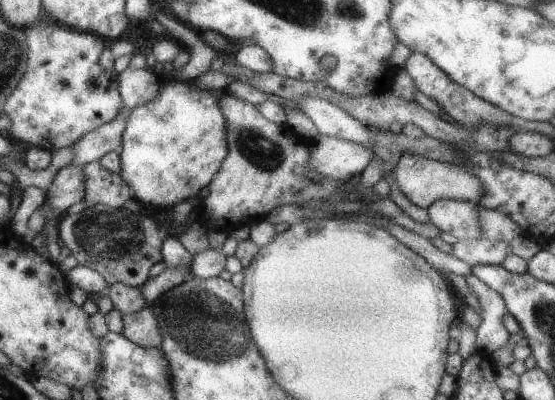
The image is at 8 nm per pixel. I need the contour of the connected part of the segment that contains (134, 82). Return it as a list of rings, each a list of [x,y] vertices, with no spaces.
[[[126,68],[117,77],[119,96],[122,107],[133,107],[152,101],[159,92],[158,79],[151,70]]]

